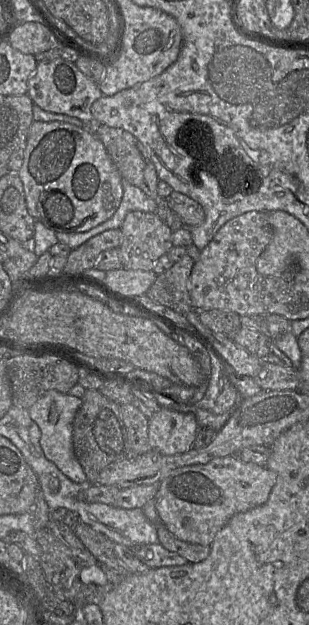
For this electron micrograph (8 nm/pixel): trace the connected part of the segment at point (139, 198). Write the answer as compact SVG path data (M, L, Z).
M121 178L123 196L115 213L105 222L90 229L90 237L109 229L119 229L126 215L131 211L156 212L157 201L149 198L138 187Z

